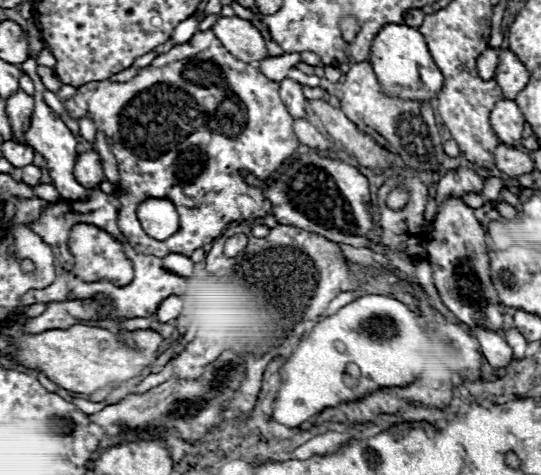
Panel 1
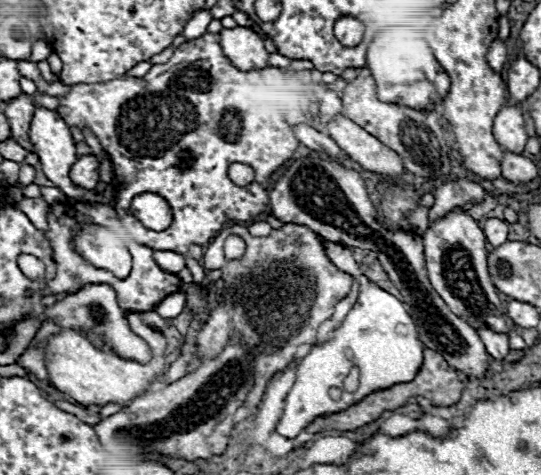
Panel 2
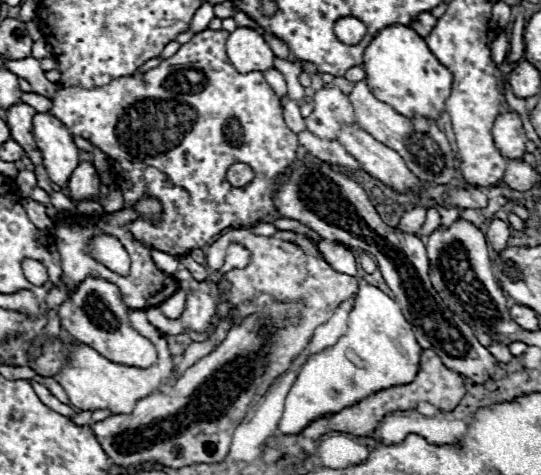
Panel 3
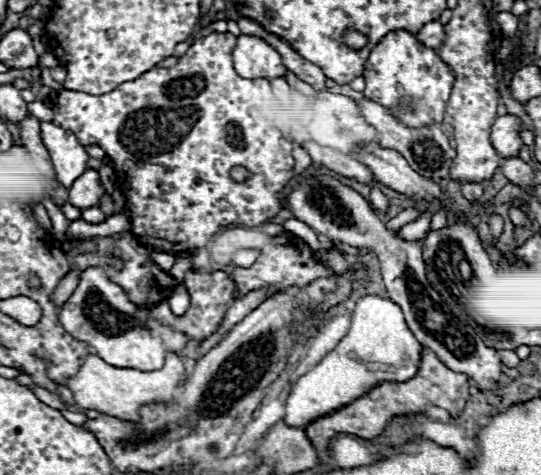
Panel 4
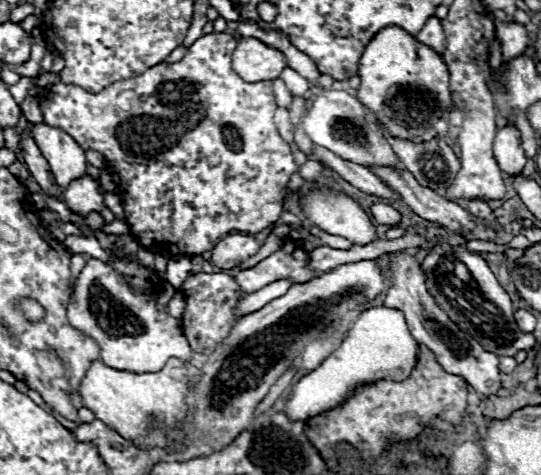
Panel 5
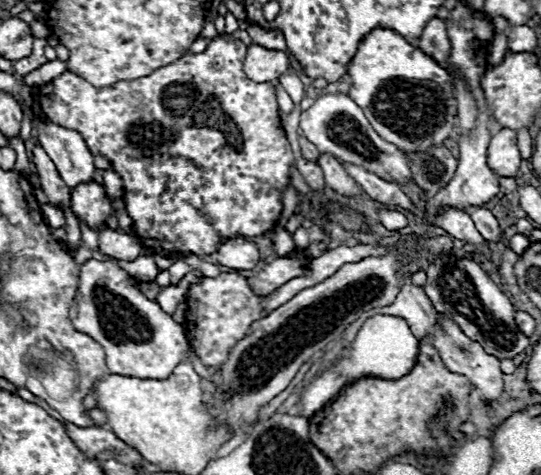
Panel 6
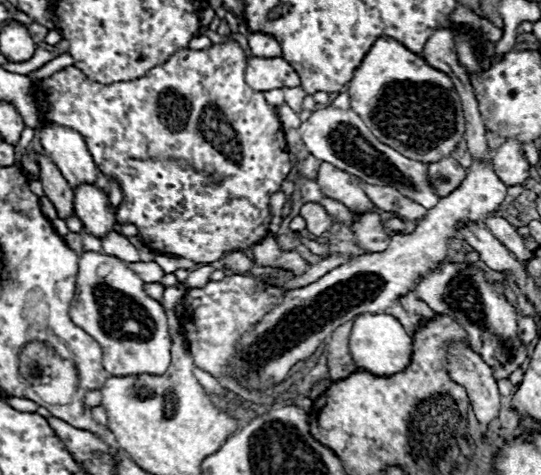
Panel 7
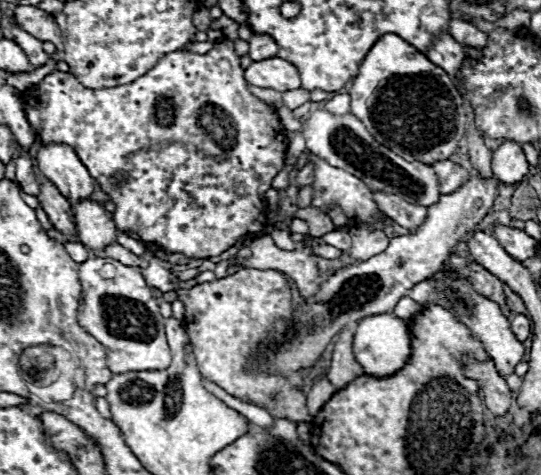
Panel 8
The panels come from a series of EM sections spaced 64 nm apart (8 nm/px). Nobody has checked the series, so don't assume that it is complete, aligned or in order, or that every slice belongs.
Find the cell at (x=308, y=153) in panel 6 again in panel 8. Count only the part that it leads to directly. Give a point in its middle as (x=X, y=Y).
(x=306, y=174)

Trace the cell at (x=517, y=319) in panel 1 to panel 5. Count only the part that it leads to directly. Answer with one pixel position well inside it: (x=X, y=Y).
(x=526, y=320)

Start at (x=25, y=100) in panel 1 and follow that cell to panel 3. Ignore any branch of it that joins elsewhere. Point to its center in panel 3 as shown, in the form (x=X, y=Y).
(x=20, y=117)

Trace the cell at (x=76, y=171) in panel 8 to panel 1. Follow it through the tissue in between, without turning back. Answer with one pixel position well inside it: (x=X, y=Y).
(x=48, y=135)

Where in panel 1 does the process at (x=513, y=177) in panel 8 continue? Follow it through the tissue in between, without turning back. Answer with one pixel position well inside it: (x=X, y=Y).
(x=507, y=120)

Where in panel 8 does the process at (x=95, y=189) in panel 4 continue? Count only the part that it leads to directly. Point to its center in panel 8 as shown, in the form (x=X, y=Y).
(x=97, y=229)

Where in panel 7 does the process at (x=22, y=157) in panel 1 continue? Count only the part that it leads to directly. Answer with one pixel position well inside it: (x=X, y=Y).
(x=3, y=154)

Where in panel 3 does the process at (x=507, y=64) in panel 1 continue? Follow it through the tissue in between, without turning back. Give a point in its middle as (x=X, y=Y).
(x=525, y=79)

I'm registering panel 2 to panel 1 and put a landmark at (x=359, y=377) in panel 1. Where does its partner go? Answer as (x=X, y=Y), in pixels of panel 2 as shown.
(x=360, y=377)

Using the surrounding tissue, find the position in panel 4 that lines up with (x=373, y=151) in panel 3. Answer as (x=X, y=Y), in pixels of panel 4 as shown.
(x=372, y=150)

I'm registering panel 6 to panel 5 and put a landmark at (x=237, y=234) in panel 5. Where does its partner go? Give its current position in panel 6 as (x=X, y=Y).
(x=240, y=232)

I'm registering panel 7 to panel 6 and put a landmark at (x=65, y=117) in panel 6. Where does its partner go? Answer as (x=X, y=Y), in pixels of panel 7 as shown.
(x=66, y=113)

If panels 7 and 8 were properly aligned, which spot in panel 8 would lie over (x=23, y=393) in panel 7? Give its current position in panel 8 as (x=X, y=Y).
(x=23, y=390)

